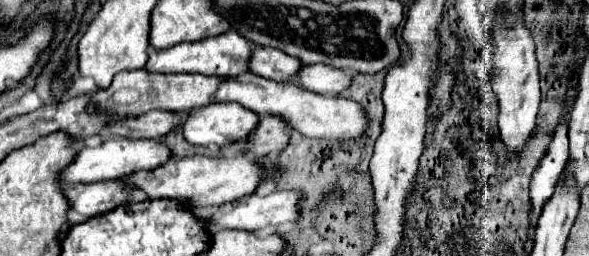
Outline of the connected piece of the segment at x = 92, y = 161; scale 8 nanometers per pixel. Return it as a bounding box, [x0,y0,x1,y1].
[60,138,172,184]

